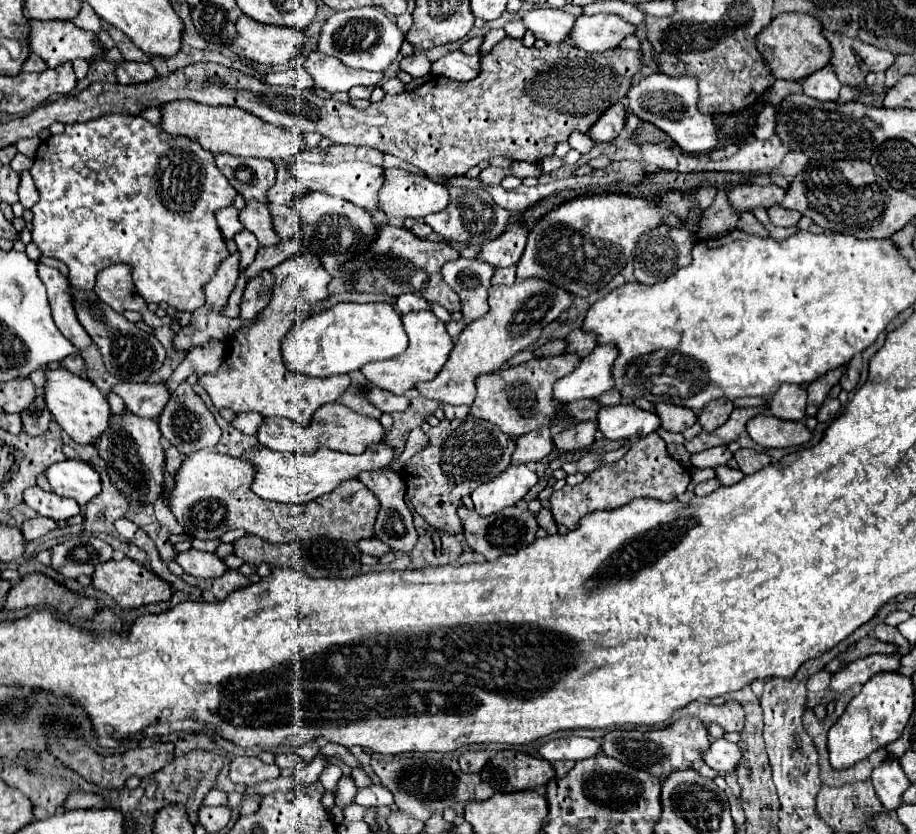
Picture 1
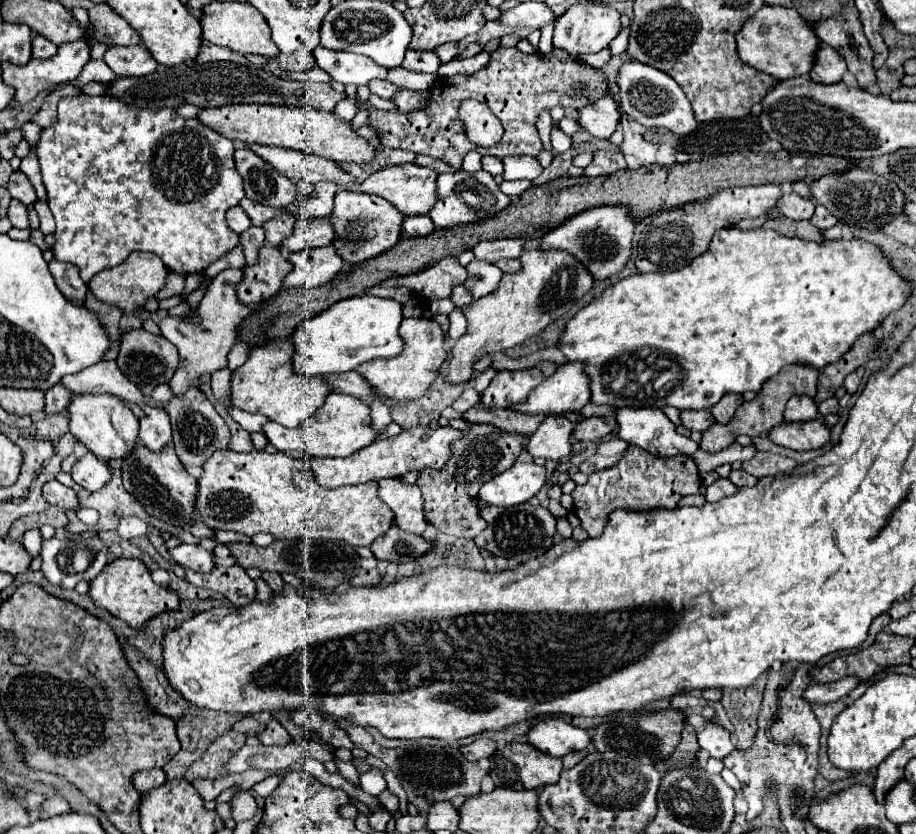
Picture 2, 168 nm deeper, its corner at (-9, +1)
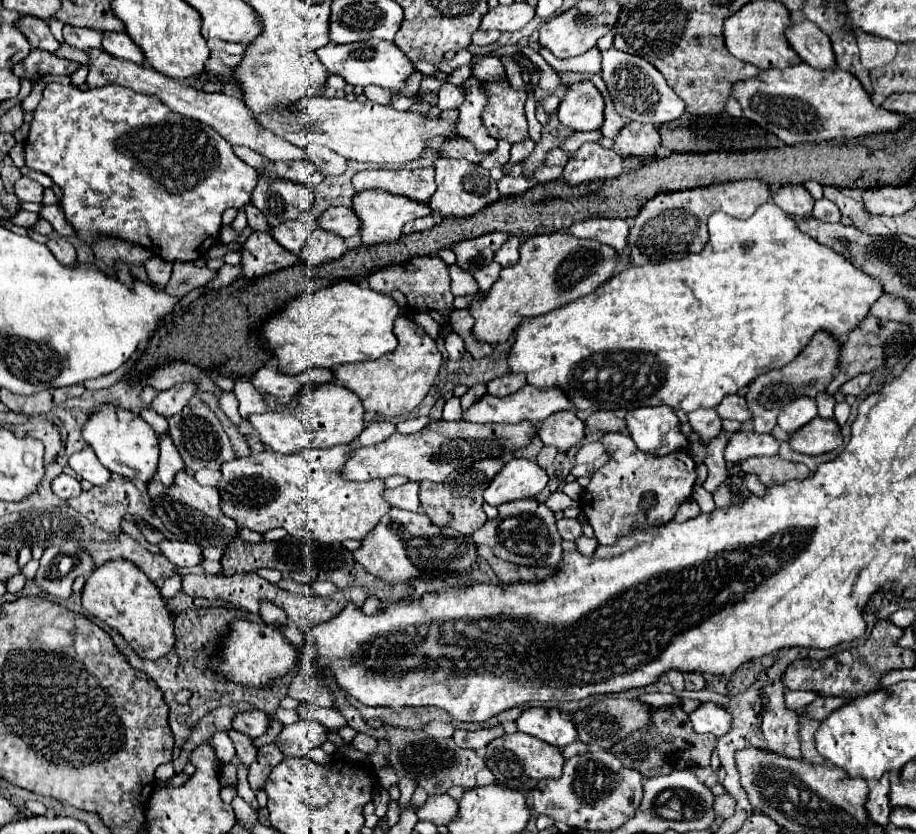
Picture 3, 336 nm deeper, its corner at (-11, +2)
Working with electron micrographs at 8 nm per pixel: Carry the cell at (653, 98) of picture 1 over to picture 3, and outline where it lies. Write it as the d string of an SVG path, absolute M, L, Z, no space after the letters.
M615 48L601 52L601 78L607 84L615 110L629 120L639 120L659 126L679 118L685 112L685 102L667 86L663 74L657 72L655 66L651 66L641 56L627 54Z

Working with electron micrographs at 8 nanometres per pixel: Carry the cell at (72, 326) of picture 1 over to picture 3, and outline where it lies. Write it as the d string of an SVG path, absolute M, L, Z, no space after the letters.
M57 236L57 238L49 238L47 244L45 244L53 256L61 262L61 264L67 264L67 266L73 266L73 262L77 260L75 258L75 248L63 238L63 236Z

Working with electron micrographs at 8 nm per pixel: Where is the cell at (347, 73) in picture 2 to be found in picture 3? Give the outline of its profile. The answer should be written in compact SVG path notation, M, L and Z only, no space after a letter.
M371 38L371 40L363 40L363 42L353 42L353 44L333 44L329 42L327 46L317 50L319 60L325 64L325 68L331 74L337 74L341 78L345 78L347 84L353 86L383 86L383 88L391 88L391 90L401 90L407 82L409 76L417 74L415 64L403 54L403 50L399 50L395 46L395 42L383 42L381 38Z

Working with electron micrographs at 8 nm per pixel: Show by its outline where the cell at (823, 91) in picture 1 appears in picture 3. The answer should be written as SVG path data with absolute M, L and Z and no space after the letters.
M809 20L791 22L785 30L785 36L803 62L819 70L835 68L835 56L831 54L831 42L827 34L823 34L813 22Z

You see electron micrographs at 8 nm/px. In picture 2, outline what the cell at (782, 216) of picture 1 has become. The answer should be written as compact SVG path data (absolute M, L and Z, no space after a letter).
M787 191L787 193L779 199L777 207L779 207L779 211L781 211L785 217L795 219L795 221L811 219L811 215L815 213L813 201L809 201L809 199L805 199L805 197L799 197L799 195L791 193L791 191Z

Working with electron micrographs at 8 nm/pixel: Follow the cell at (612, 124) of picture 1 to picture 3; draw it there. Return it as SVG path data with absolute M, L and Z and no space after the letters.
M575 82L567 86L565 96L557 108L557 118L571 130L599 130L603 124L603 98L589 82Z

